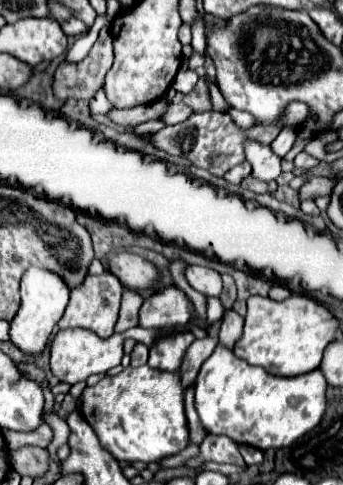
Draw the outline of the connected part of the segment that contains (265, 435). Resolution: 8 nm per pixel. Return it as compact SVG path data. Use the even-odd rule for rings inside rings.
M222 343L204 361L196 379L196 413L206 435L226 435L262 451L286 447L316 427L326 409L326 379L322 369L298 377L274 377L238 359Z

